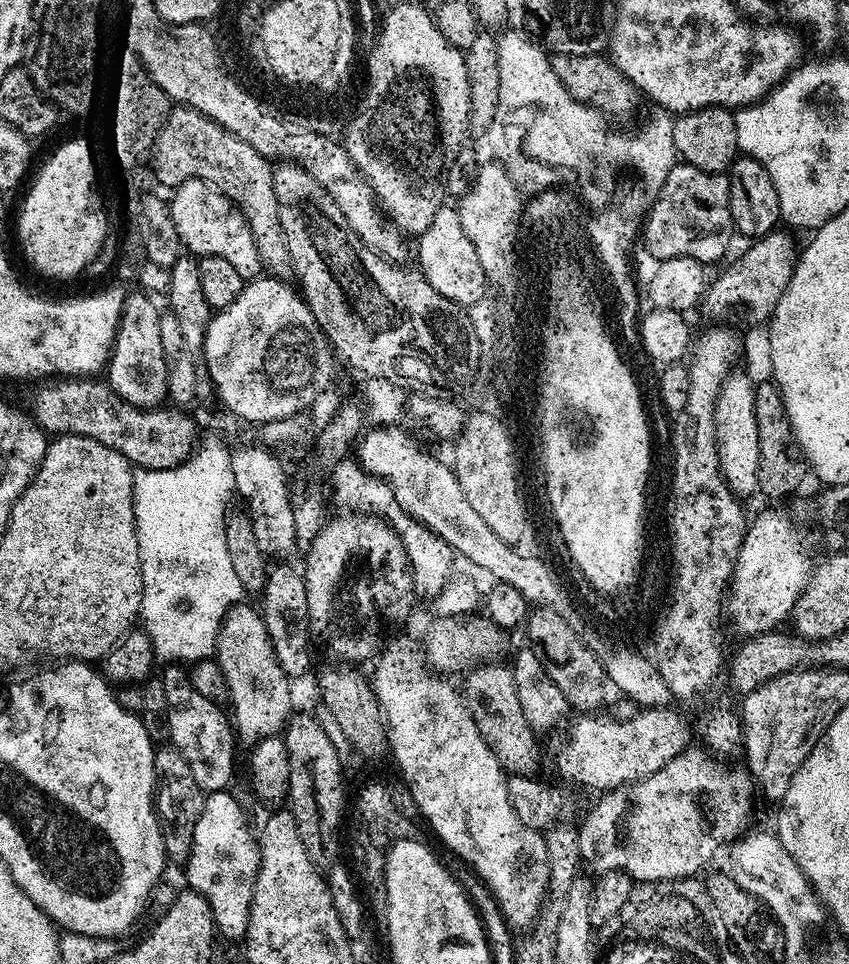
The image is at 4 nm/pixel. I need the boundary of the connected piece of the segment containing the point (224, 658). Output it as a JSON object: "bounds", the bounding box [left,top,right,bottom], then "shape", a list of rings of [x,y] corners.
{"bounds":[218,603,294,746],"shape":[[[248,603],[237,604],[224,617],[218,641],[218,663],[224,682],[228,685],[227,697],[232,700],[238,740],[245,746],[257,744],[262,738],[275,735],[272,720],[287,723],[294,712],[293,681],[278,662],[261,609]]]}

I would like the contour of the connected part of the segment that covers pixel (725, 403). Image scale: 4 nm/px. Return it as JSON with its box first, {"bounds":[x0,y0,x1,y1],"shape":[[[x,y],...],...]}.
{"bounds":[716,371,760,498],"shape":[[[733,371],[726,378],[716,403],[716,445],[720,469],[731,492],[741,498],[756,496],[758,492],[758,470],[760,469],[760,447],[758,446],[758,422],[754,416],[754,394],[756,384],[746,373]]]}

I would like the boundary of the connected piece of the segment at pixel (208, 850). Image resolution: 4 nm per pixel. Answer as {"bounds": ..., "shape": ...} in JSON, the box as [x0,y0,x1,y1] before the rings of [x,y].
{"bounds":[186,790,260,941],"shape":[[[225,790],[205,795],[198,826],[194,826],[192,857],[186,865],[187,887],[206,898],[219,935],[221,932],[232,940],[243,941],[248,934],[256,876],[260,873],[260,846],[254,832],[248,829],[243,806],[230,793]]]}

